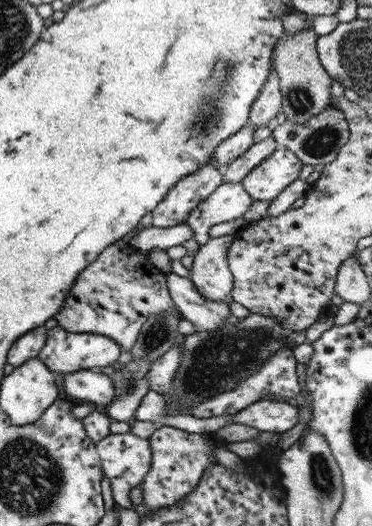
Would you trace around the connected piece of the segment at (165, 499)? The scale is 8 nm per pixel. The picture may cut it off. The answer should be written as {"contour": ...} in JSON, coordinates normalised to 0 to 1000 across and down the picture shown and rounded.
{"contour":[[[433,810],[398,831],[403,890],[384,905],[371,928],[382,937],[390,964],[446,966],[481,956],[508,933],[519,932],[554,888],[581,884],[567,865],[573,852],[610,854],[610,840],[575,835],[573,821],[508,823],[484,816]]]}

